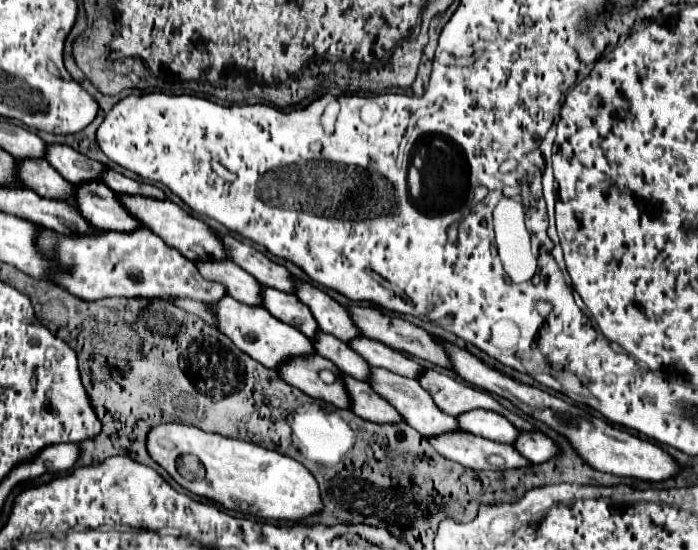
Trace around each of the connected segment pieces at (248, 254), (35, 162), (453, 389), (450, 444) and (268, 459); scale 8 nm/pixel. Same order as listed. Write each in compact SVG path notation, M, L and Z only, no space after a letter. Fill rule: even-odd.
M219 234L219 240L225 248L227 258L241 266L245 272L251 272L251 276L257 278L263 286L271 286L293 294L293 278L285 266L271 262L265 254L229 234Z
M41 158L17 160L17 178L23 186L43 198L69 200L73 196L73 186Z
M431 368L423 370L419 374L417 382L431 394L437 408L445 414L457 416L467 410L485 408L485 410L495 410L495 412L507 416L511 420L511 424L515 424L519 430L535 430L527 420L521 420L519 416L507 412L489 392L473 388L467 382L461 382L457 378L451 378L447 374L431 370Z
M465 430L443 432L427 438L427 442L447 460L471 470L507 470L531 464L511 444L485 440Z
M183 424L155 426L147 436L147 450L151 458L161 464L185 490L211 498L225 508L239 510L257 518L291 522L299 522L323 512L321 490L315 476L301 462L281 452L267 450L251 442L225 438L221 434L209 434ZM181 454L197 454L197 458L203 462L207 474L201 482L189 482L177 472L175 460Z

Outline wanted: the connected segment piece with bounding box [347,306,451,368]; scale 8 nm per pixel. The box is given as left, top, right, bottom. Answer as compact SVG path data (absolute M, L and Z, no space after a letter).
M349 306L347 308L351 320L355 322L355 326L361 330L363 336L371 338L371 340L379 340L399 352L407 352L415 358L421 358L421 360L429 360L437 366L443 366L443 368L451 368L449 360L447 360L447 354L443 352L443 348L431 338L429 332L425 332L423 328L407 322L405 318L399 318L399 316L389 316L385 312L381 312L379 308L373 308L373 306Z

